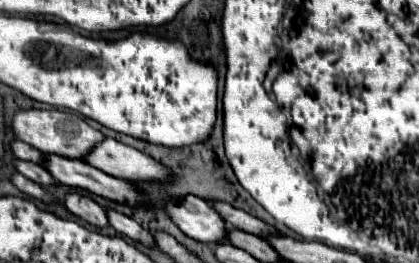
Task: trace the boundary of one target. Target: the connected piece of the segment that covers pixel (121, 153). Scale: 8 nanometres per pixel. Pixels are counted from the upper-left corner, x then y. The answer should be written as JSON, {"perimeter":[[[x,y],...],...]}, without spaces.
{"perimeter":[[[105,137],[101,143],[97,143],[83,157],[83,161],[127,181],[163,181],[169,175],[169,171],[155,159],[111,137]]]}

